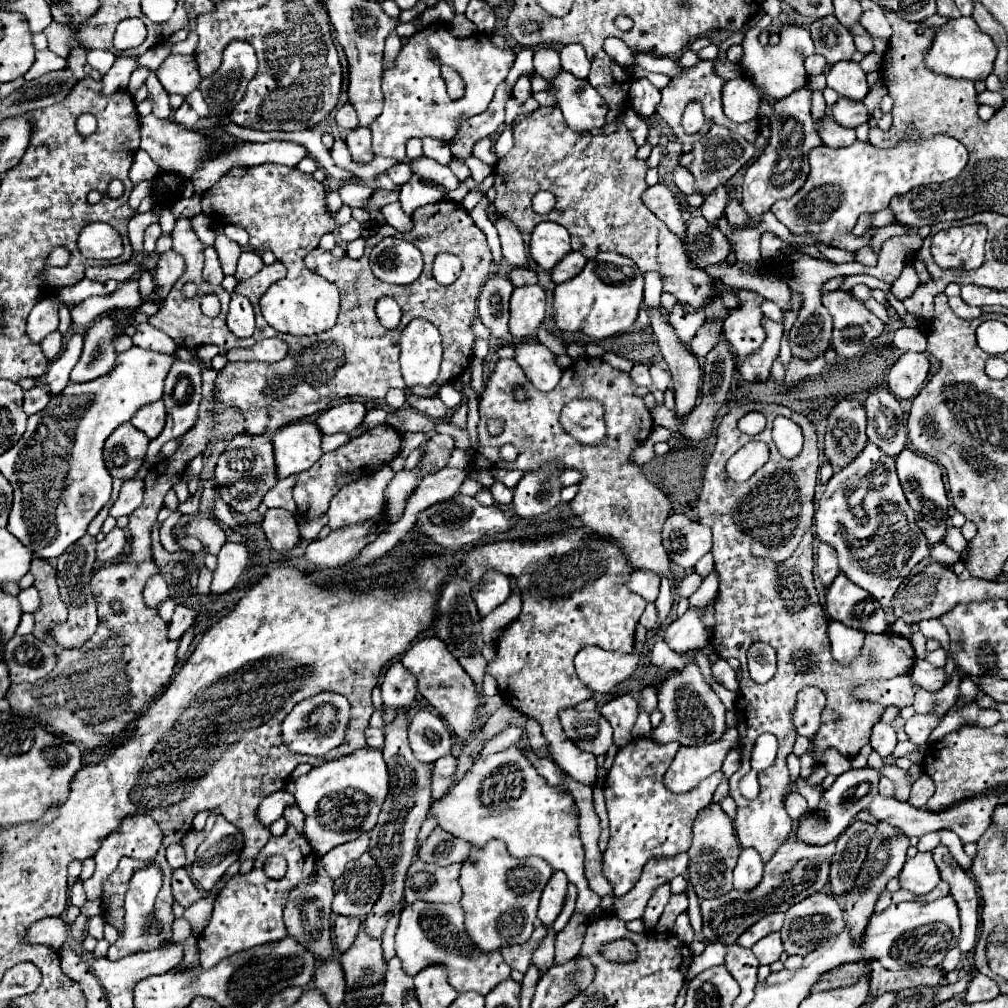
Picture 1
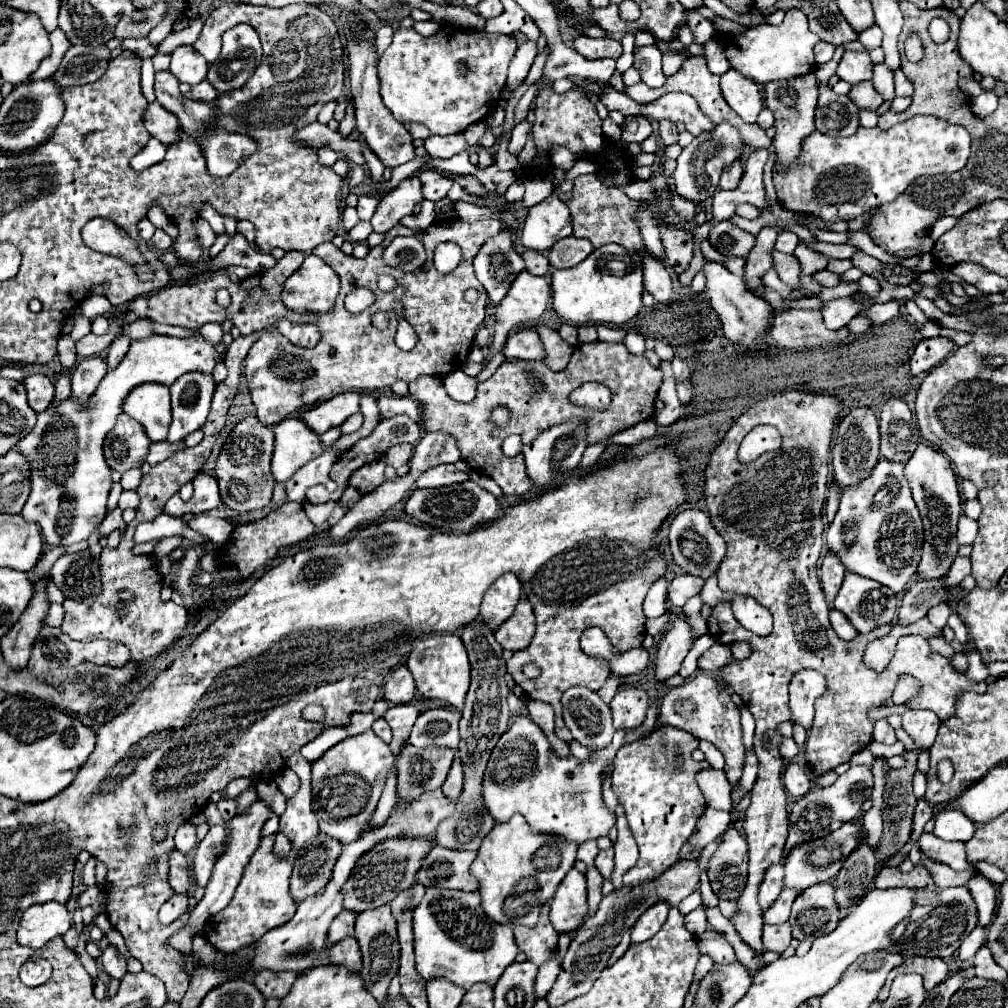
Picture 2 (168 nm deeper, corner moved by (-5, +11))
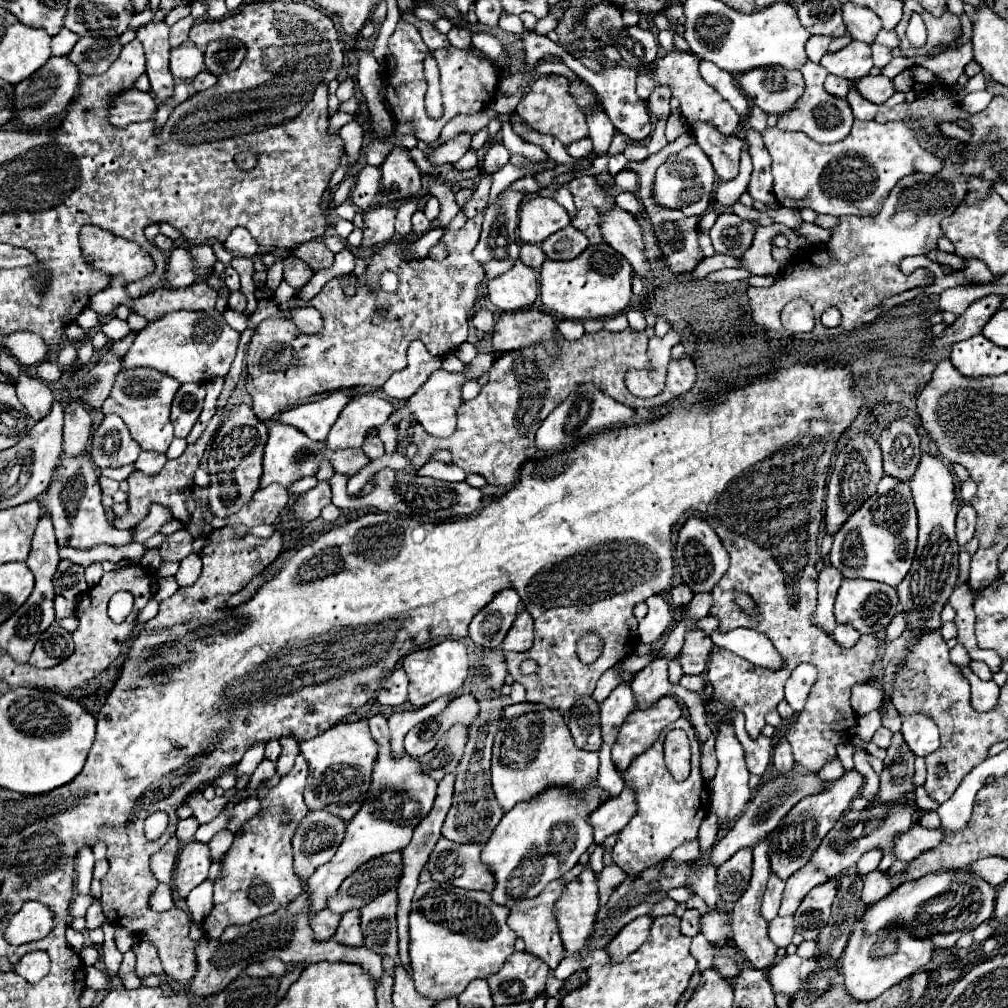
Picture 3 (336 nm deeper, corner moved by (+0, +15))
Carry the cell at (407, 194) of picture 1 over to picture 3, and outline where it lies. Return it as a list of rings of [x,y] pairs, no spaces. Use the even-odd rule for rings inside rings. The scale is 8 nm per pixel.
[[[389,206],[383,208],[375,208],[365,212],[363,220],[363,242],[361,246],[381,246],[387,244],[391,240],[391,236],[395,234],[395,210]]]

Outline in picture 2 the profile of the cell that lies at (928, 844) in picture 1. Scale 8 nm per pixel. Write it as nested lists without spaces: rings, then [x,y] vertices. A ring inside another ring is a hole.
[[[950,810],[942,812],[936,816],[936,826],[934,826],[934,836],[942,840],[960,840],[968,842],[976,832],[976,826],[972,820],[968,820],[962,812]]]

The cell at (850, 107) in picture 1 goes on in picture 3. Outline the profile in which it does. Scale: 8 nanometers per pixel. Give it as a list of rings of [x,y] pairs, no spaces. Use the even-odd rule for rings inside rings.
[[[883,74],[861,78],[857,82],[857,88],[859,88],[861,96],[871,100],[873,104],[883,104],[887,98],[891,98],[895,94],[893,82],[887,76],[883,76]]]

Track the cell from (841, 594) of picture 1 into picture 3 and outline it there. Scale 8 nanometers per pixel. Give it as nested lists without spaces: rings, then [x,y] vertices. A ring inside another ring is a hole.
[[[843,580],[837,600],[835,600],[835,618],[839,624],[851,624],[861,634],[877,634],[883,636],[885,628],[893,620],[893,616],[899,612],[899,600],[897,590],[893,586],[871,582],[871,580]]]

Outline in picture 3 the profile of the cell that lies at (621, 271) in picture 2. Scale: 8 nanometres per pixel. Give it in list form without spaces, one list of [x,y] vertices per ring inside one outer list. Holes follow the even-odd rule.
[[[591,244],[581,256],[569,262],[547,260],[541,266],[541,302],[547,310],[569,320],[617,316],[631,300],[631,264],[609,244]]]

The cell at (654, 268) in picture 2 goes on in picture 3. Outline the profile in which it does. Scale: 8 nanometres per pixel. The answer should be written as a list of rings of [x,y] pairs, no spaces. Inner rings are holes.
[[[617,206],[607,210],[605,216],[601,218],[601,234],[611,248],[621,252],[629,260],[639,278],[649,276],[651,268],[643,256],[645,254],[643,234],[637,220],[629,212],[623,212]]]

